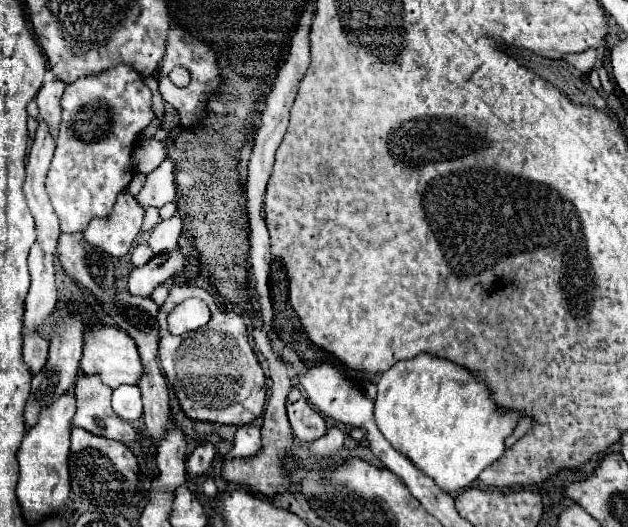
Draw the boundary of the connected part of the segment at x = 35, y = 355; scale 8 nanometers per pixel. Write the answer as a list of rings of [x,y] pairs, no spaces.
[[[26,335],[24,337],[24,363],[28,365],[32,375],[38,375],[42,367],[46,365],[48,357],[48,341],[42,339],[40,335]]]

